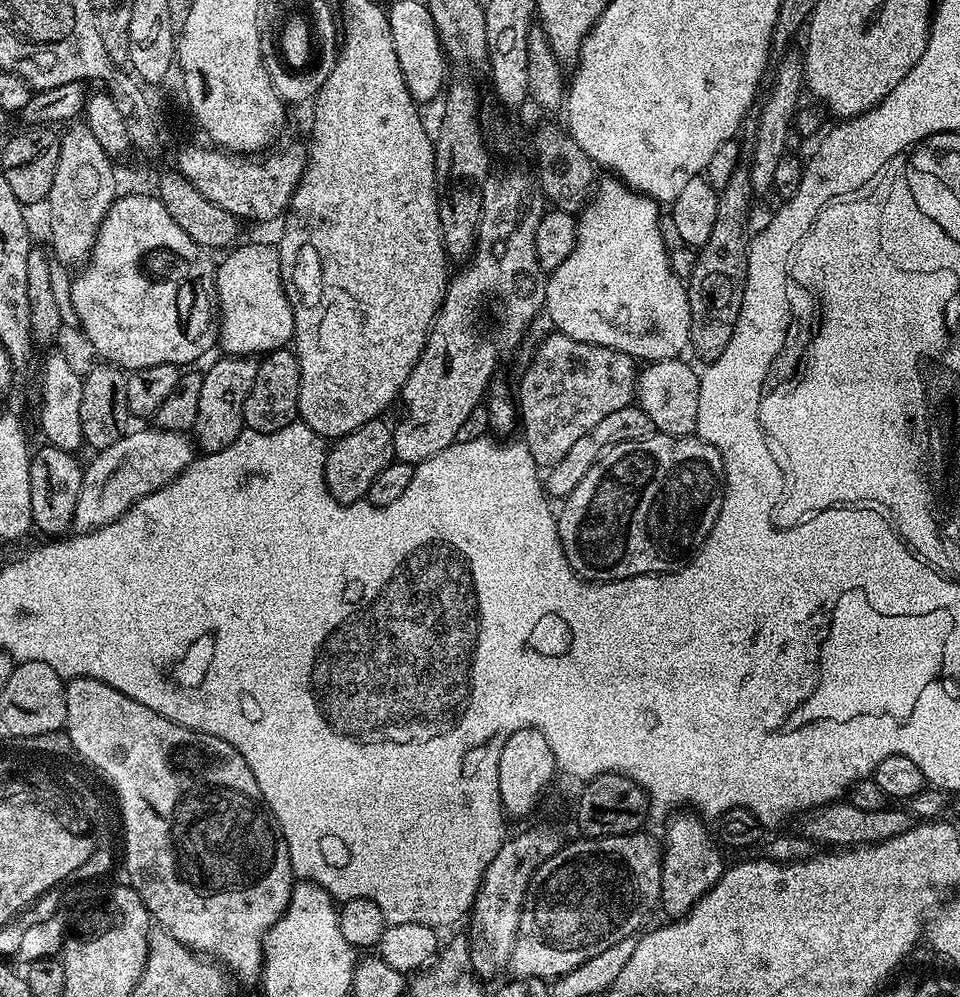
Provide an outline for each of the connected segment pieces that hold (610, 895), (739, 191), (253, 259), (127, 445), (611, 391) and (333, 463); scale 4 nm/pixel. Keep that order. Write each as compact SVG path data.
M641 830L631 836L579 838L573 844L565 843L536 871L518 918L514 946L508 955L506 968L512 971L513 977L525 980L536 976L539 980L548 980L561 976L582 966L582 962L594 958L594 954L602 954L602 950L610 950L610 946L641 931L640 923L651 914L652 907L655 909L660 903L662 886L662 844L657 837L655 840L646 833Z
M741 166L734 170L734 178L726 182L724 188L718 192L718 218L714 218L714 230L710 234L709 241L698 249L699 256L694 272L686 280L688 286L688 301L690 302L690 344L700 356L705 356L705 361L717 360L726 350L730 338L734 334L734 326L738 322L738 314L742 310L742 294L744 286L748 282L748 246L750 233L747 226L748 216L753 209L754 193L750 174L747 167Z
M237 243L227 253L224 261L215 265L216 302L218 305L218 348L221 353L230 356L259 357L293 343L296 335L296 323L292 313L292 303L284 289L284 279L280 277L280 250L272 244Z
M149 426L141 432L129 431L121 440L114 442L114 446L101 448L93 456L96 457L89 464L83 465L82 494L78 494L78 506L72 519L72 528L80 534L106 526L122 514L126 514L126 510L130 510L132 504L137 504L142 498L146 498L146 494L166 486L175 476L182 475L192 465L193 460L197 459L198 452L193 441L185 433Z
M555 330L549 333L549 336L537 346L536 353L533 354L532 361L520 380L520 396L518 392L518 420L522 425L522 432L524 428L522 443L530 450L537 466L544 470L562 462L570 446L574 446L574 442L578 442L582 434L594 430L594 426L598 426L602 418L633 403L638 379L638 364L632 357L618 350L610 350L606 346L578 342Z
M377 418L358 426L350 434L339 437L336 444L327 449L324 458L324 481L330 494L339 504L355 504L367 497L374 478L382 474L386 466L394 459L393 429L384 425L383 419Z

